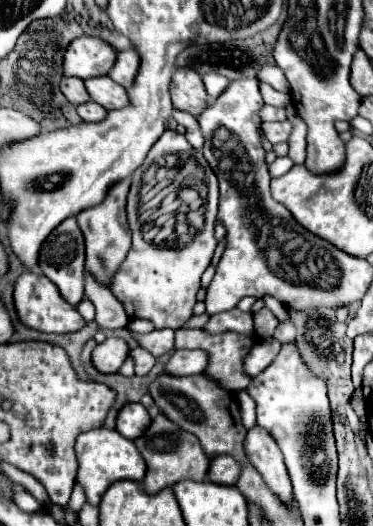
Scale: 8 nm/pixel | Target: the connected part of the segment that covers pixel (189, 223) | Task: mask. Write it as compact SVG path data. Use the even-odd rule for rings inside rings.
M166 129L164 135L154 143L150 149L146 161L132 173L132 187L128 195L128 225L132 231L132 247L120 265L118 273L114 275L114 285L112 293L116 299L124 305L128 317L132 319L148 319L156 325L156 329L180 329L184 327L190 317L194 317L194 305L196 305L196 295L200 289L200 277L206 271L206 267L212 261L214 249L216 249L216 237L214 237L214 223L218 215L218 189L216 189L216 177L212 175L208 163L200 155L200 165L204 167L208 181L214 185L208 187L208 207L200 207L204 211L202 219L176 219L174 221L174 231L170 235L162 235L158 243L154 241L144 241L140 221L138 221L138 195L142 187L142 175L150 165L154 165L164 153L194 153L194 147L184 139L184 135Z

